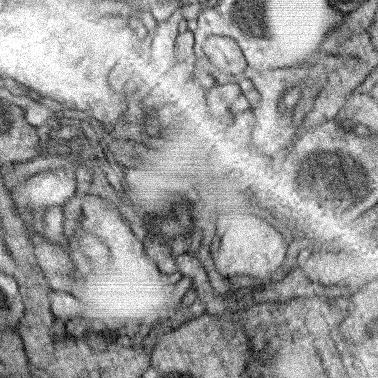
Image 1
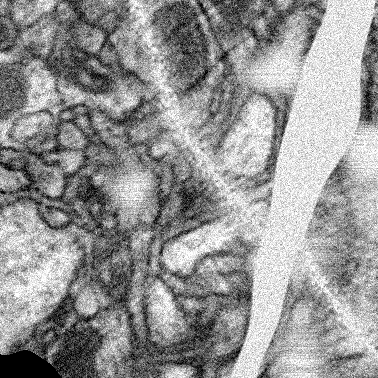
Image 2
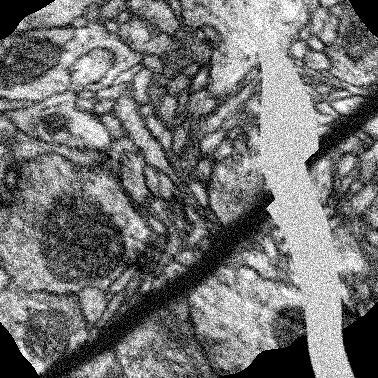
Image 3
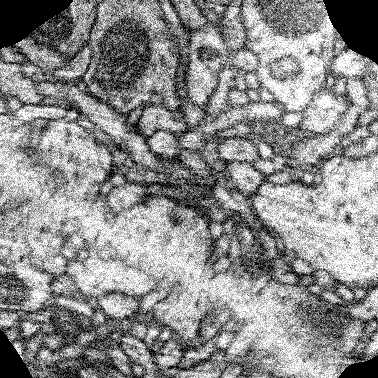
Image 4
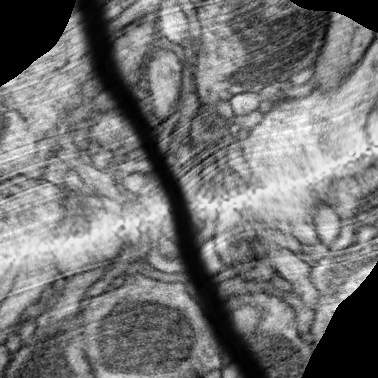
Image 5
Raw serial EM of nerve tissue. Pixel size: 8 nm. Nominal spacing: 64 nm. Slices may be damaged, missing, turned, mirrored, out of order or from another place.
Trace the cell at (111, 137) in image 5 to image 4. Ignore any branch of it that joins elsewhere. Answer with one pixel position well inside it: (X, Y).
(117, 306)

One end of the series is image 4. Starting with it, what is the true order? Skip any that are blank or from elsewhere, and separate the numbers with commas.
4, 3, 1, 2, 5

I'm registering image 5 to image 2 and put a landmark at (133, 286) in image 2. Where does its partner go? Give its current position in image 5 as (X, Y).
(190, 114)

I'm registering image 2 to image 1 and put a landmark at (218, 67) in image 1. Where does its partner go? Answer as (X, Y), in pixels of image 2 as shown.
(42, 132)

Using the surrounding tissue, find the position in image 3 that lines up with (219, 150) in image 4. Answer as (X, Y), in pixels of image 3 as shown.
(161, 126)

